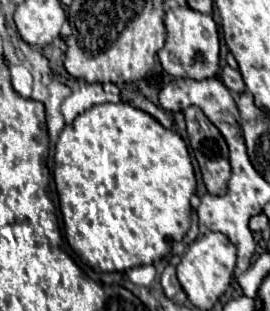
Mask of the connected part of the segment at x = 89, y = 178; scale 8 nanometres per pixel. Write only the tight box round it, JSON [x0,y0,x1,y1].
[53,102,197,272]

